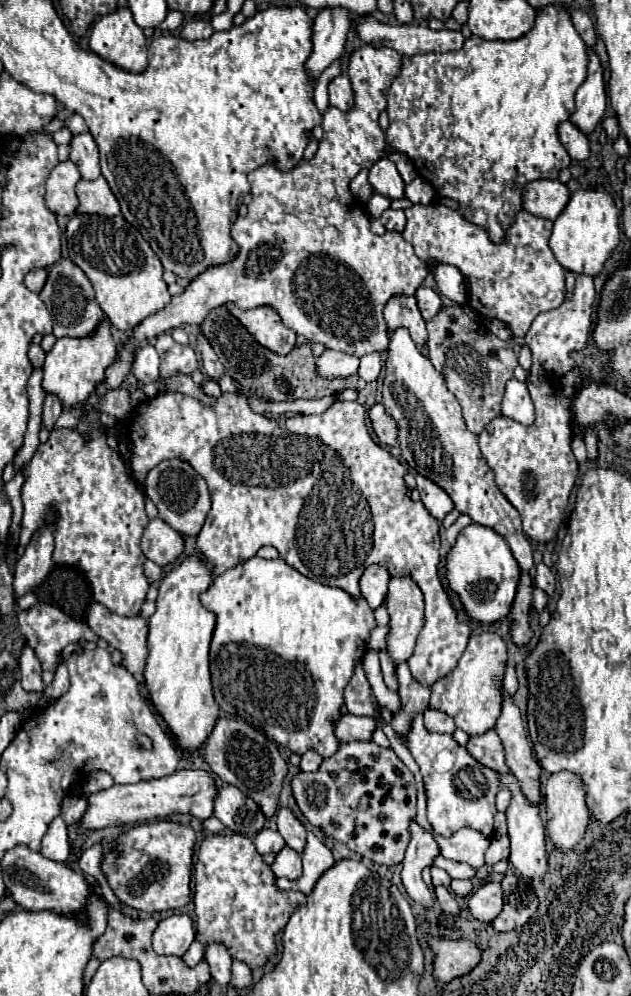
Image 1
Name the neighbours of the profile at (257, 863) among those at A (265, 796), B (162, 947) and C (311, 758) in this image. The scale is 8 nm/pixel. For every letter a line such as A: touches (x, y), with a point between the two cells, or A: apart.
A: apart
B: touches (193, 940)
C: apart

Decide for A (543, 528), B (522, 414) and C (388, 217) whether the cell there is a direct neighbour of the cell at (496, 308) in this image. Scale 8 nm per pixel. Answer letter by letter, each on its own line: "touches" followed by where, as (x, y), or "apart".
A: touches (538, 314)
B: apart
C: touches (405, 221)

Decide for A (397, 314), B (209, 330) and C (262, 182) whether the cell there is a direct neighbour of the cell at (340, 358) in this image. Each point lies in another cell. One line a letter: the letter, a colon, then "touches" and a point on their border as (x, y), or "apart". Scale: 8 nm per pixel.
A: apart
B: touches (331, 377)
C: touches (344, 352)

